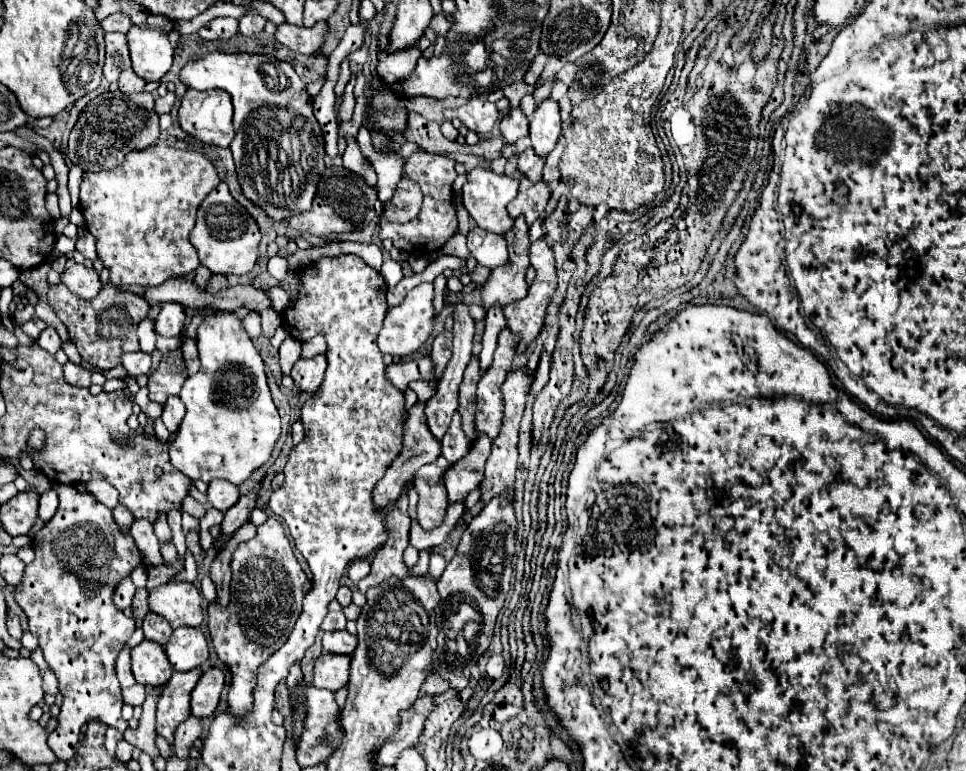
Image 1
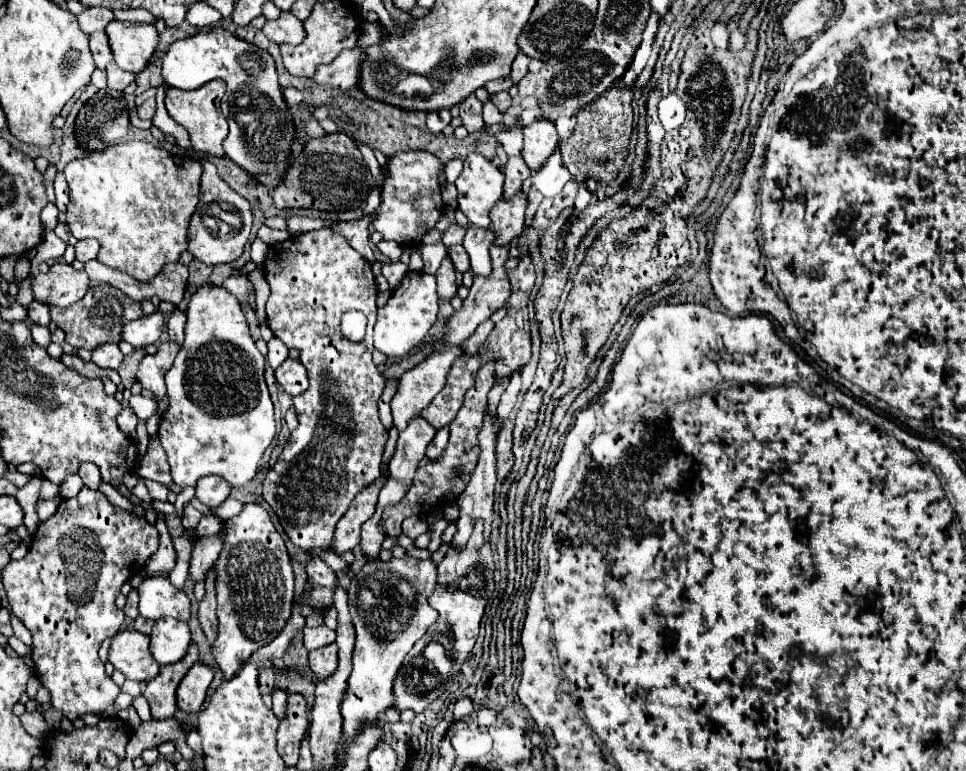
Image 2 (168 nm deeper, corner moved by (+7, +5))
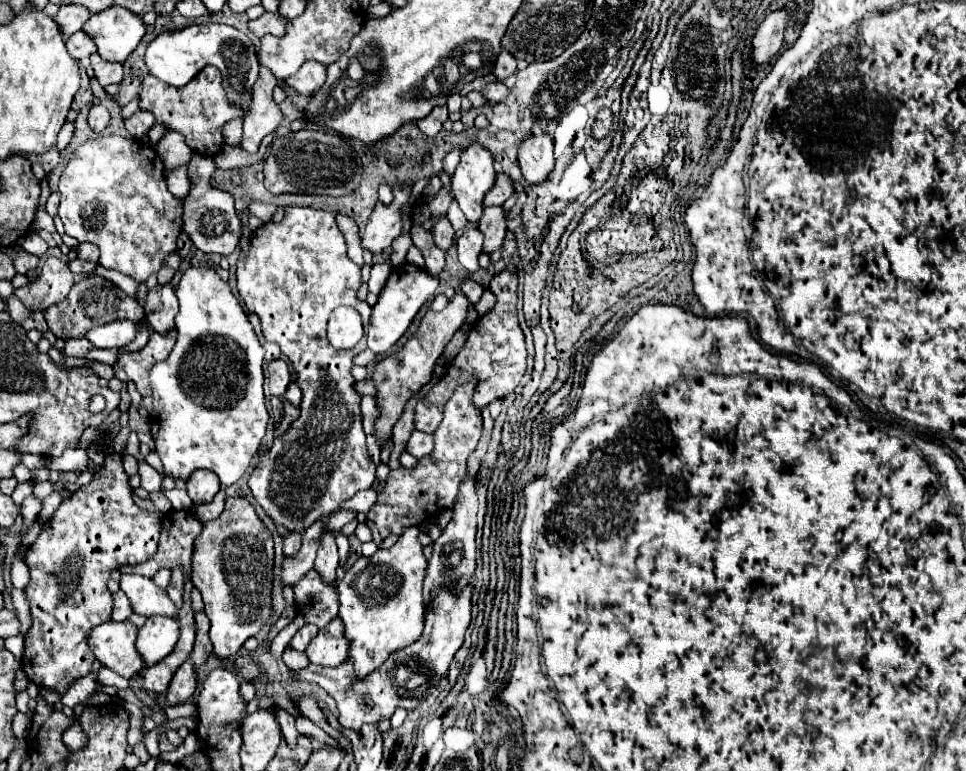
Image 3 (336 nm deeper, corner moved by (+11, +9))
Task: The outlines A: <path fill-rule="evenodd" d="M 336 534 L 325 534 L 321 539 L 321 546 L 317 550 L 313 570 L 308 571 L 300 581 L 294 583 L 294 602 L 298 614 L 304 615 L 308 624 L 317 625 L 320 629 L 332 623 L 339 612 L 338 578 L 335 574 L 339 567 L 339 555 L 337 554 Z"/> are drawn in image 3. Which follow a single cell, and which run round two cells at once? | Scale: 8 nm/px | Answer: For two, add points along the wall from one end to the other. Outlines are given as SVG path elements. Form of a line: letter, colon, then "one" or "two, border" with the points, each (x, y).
A: two, border (313, 570), (327, 584), (335, 588)

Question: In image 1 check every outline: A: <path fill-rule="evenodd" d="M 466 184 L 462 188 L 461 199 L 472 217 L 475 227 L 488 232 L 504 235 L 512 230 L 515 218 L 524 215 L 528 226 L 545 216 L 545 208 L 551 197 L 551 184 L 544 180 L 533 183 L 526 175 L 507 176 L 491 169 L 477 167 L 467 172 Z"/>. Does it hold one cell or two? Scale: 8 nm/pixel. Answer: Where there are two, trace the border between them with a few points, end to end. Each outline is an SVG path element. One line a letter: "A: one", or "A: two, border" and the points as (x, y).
A: two, border (518, 176), (518, 192), (507, 203), (506, 207), (507, 212), (514, 219)

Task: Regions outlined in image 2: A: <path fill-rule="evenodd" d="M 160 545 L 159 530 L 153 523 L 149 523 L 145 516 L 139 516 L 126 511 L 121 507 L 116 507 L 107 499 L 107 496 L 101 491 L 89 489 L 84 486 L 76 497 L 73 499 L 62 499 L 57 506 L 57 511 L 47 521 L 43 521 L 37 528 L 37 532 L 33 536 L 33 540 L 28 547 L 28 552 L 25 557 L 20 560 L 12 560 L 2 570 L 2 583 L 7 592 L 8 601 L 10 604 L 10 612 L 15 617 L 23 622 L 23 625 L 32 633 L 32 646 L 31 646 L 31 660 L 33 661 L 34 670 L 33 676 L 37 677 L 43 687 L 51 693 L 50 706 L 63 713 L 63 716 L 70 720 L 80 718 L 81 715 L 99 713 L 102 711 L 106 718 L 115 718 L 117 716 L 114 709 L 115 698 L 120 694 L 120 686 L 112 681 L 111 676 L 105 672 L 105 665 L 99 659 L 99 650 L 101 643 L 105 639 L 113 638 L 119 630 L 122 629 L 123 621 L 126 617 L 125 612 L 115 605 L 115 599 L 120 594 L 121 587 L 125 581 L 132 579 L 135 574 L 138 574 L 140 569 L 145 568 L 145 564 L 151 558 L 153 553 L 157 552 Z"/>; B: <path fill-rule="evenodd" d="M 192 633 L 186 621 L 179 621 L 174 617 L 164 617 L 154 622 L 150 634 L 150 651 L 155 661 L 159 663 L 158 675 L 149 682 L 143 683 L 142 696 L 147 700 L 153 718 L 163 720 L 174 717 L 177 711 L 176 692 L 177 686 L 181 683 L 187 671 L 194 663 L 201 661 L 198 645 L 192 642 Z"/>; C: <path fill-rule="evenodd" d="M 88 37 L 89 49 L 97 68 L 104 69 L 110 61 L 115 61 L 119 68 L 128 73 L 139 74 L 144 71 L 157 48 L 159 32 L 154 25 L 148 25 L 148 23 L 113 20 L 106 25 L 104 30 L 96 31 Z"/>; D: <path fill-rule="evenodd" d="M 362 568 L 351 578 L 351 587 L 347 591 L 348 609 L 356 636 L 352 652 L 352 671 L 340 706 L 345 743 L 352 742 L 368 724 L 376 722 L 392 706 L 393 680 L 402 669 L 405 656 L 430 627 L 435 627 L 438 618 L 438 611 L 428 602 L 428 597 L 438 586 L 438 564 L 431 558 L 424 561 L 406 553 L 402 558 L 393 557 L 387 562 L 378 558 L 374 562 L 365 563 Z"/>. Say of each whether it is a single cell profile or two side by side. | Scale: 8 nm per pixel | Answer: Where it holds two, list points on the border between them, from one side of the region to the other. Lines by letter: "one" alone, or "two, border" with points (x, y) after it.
A: one
B: two, border (191, 641), (188, 644), (186, 653), (182, 657), (173, 663), (160, 666)
C: two, border (104, 29), (108, 45), (114, 60)
D: one

